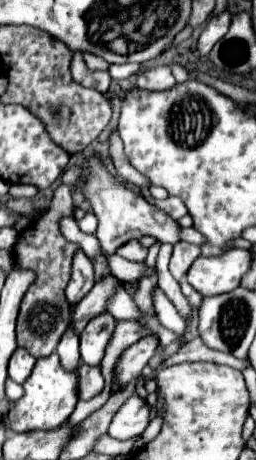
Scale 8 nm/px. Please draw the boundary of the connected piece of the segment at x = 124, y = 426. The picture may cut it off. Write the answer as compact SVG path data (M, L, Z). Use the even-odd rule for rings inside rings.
M138 394L130 396L114 414L108 434L118 440L130 440L140 436L150 422L150 406Z

